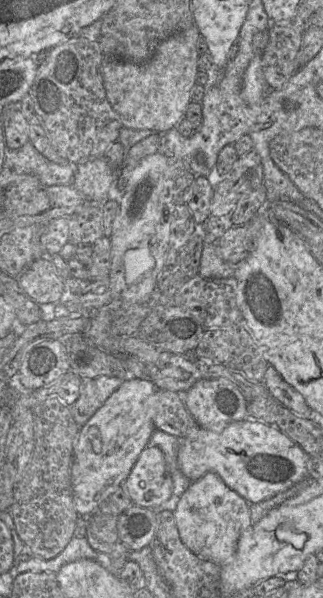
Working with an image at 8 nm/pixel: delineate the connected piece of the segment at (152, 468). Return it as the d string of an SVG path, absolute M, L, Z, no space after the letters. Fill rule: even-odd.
M149 444L139 455L122 488L126 489L133 504L158 511L158 508L173 495L173 481L163 451Z

